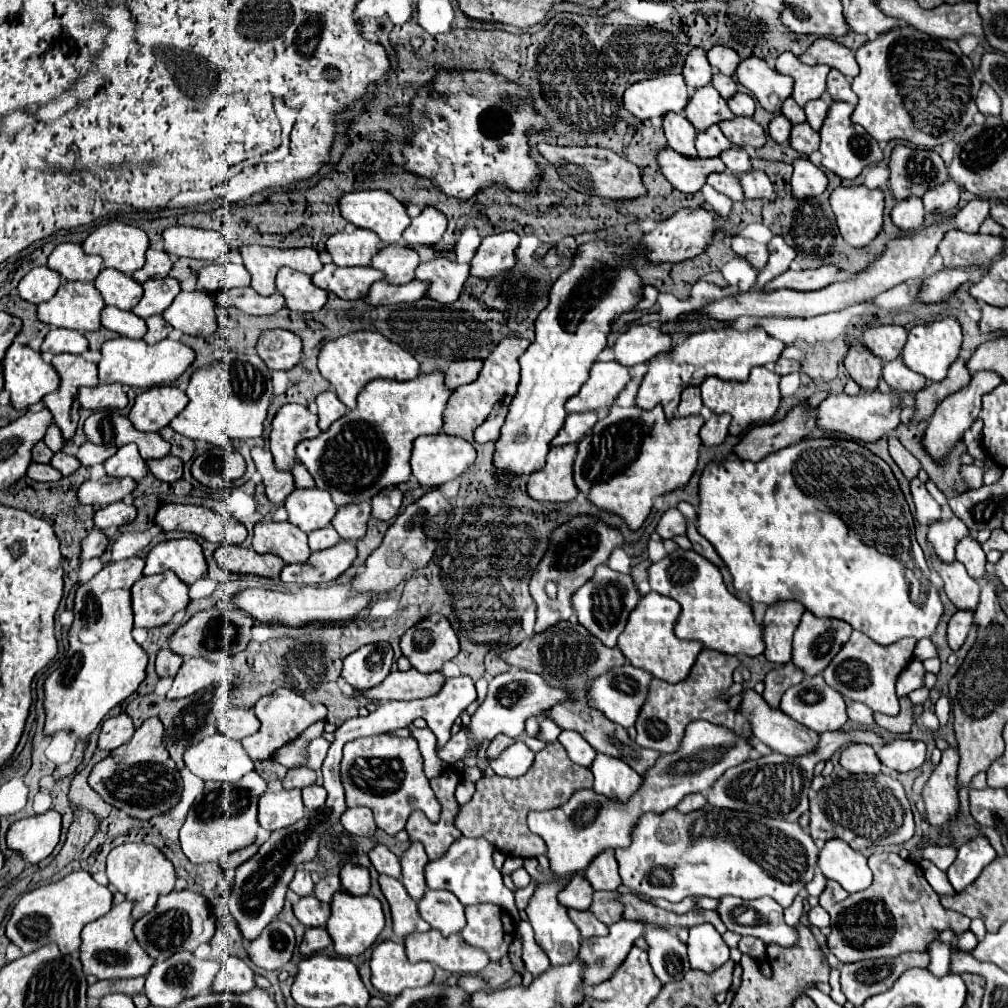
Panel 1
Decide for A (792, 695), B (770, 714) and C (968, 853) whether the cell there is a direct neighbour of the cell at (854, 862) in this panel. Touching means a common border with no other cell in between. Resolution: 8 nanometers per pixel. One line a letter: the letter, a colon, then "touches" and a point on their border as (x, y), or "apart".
A: apart
B: apart
C: apart

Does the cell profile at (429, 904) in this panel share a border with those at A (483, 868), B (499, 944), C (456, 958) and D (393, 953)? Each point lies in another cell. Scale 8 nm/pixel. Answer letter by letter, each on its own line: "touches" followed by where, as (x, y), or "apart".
A: touches (450, 892)
B: touches (465, 920)
C: touches (442, 933)
D: apart

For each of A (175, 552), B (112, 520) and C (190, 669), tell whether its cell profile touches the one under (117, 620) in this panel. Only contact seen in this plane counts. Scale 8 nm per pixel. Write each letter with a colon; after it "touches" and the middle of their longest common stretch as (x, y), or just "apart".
A: touches (143, 568)
B: apart
C: apart

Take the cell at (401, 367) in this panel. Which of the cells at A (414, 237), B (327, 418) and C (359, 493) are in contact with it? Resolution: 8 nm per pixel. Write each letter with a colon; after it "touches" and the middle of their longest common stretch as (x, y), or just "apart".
A: apart
B: touches (338, 399)
C: touches (379, 378)

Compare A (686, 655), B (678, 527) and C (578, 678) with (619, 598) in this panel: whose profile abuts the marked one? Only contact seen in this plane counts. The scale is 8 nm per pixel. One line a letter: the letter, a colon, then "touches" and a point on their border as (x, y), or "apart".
A: touches (627, 620)
B: apart
C: touches (596, 637)

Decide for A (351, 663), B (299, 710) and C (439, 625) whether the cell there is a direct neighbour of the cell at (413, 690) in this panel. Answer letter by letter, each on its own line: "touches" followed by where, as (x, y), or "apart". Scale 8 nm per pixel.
A: touches (377, 684)
B: apart
C: touches (424, 672)

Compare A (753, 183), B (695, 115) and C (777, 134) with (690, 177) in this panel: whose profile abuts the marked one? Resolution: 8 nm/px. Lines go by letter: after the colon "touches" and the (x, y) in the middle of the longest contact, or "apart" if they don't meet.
A: apart
B: apart
C: apart

